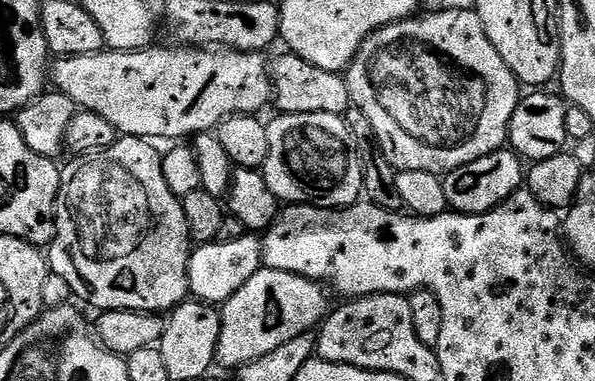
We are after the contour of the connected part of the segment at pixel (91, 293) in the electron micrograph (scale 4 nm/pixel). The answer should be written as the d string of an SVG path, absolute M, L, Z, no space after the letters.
M119 137L106 150L97 150L95 154L79 154L71 157L67 166L61 167L62 183L58 189L58 202L54 206L54 241L48 247L48 266L51 271L64 276L71 295L75 299L83 298L95 306L95 311L103 310L135 310L145 314L161 315L169 312L175 306L187 301L190 294L190 281L188 280L188 268L192 253L192 239L188 220L184 220L184 208L182 199L176 197L172 188L168 188L168 180L164 180L164 168L162 167L162 154L157 150L157 145L151 144L145 138Z

